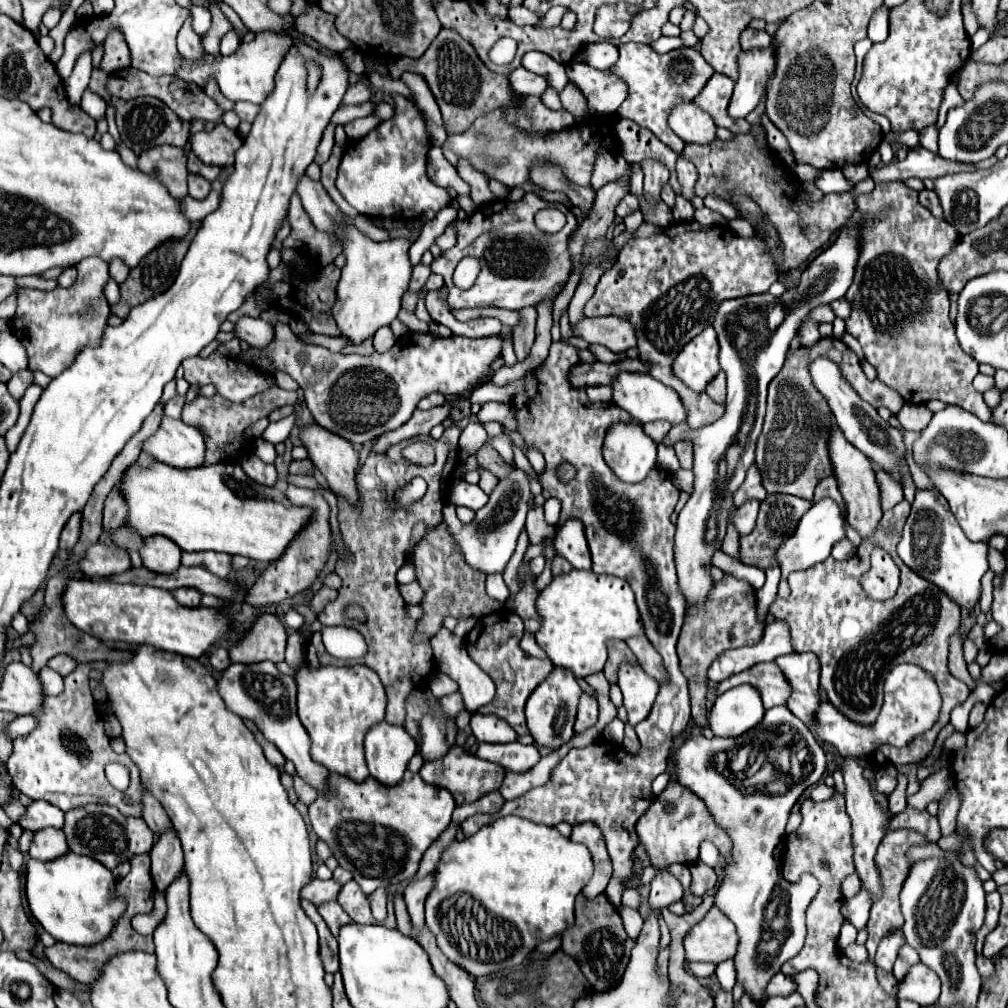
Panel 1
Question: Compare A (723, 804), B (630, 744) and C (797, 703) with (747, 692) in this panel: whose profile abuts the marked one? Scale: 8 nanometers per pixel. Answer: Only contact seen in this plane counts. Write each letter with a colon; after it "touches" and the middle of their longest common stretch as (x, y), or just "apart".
A: touches (743, 733)
B: apart
C: apart

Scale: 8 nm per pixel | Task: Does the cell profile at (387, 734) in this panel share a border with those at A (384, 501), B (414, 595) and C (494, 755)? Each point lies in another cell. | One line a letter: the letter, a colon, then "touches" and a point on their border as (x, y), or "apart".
A: touches (393, 724)
B: apart
C: apart

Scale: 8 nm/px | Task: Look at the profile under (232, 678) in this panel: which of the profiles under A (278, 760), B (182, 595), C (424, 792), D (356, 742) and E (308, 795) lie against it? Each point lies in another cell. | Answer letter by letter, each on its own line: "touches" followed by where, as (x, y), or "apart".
A: touches (275, 746)
B: apart
C: touches (327, 784)
D: touches (306, 730)
E: touches (307, 783)

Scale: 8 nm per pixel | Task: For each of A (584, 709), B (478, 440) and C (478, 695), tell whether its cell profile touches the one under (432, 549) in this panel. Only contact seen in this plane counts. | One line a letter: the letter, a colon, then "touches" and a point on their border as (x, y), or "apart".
A: apart
B: apart
C: touches (436, 632)

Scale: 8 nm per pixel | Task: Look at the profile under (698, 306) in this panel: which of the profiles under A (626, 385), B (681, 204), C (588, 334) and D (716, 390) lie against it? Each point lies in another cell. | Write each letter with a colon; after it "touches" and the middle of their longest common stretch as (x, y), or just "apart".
A: touches (675, 390)
B: touches (683, 221)
C: touches (620, 317)
D: touches (713, 399)

